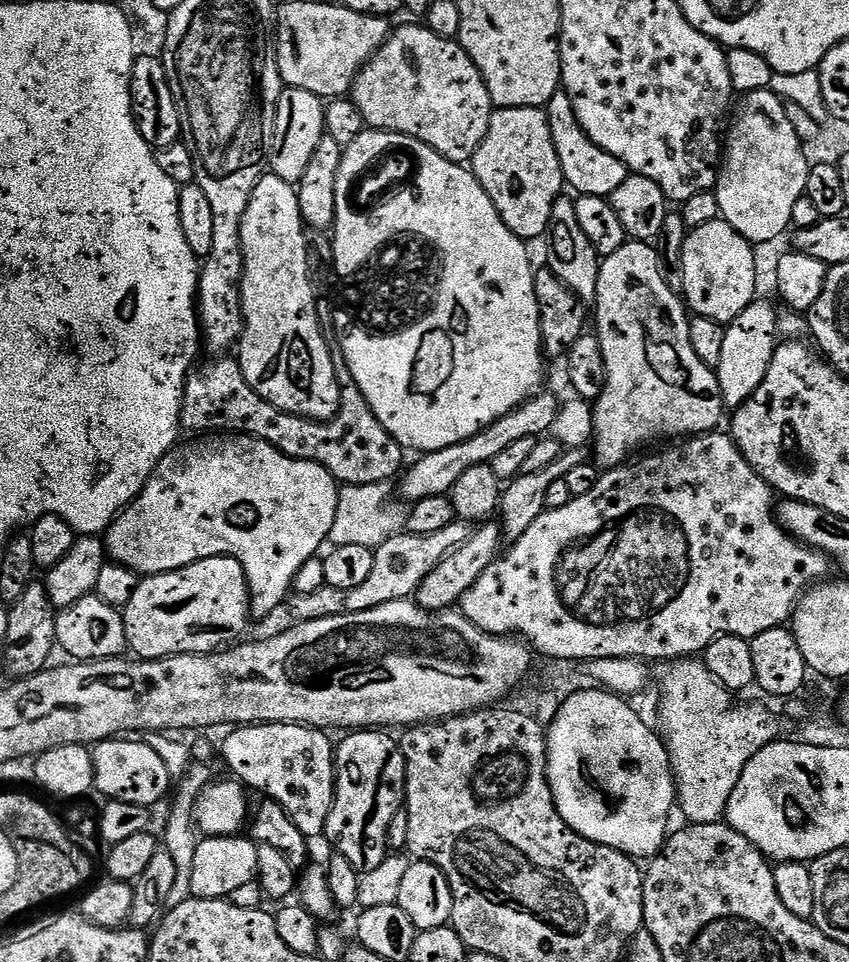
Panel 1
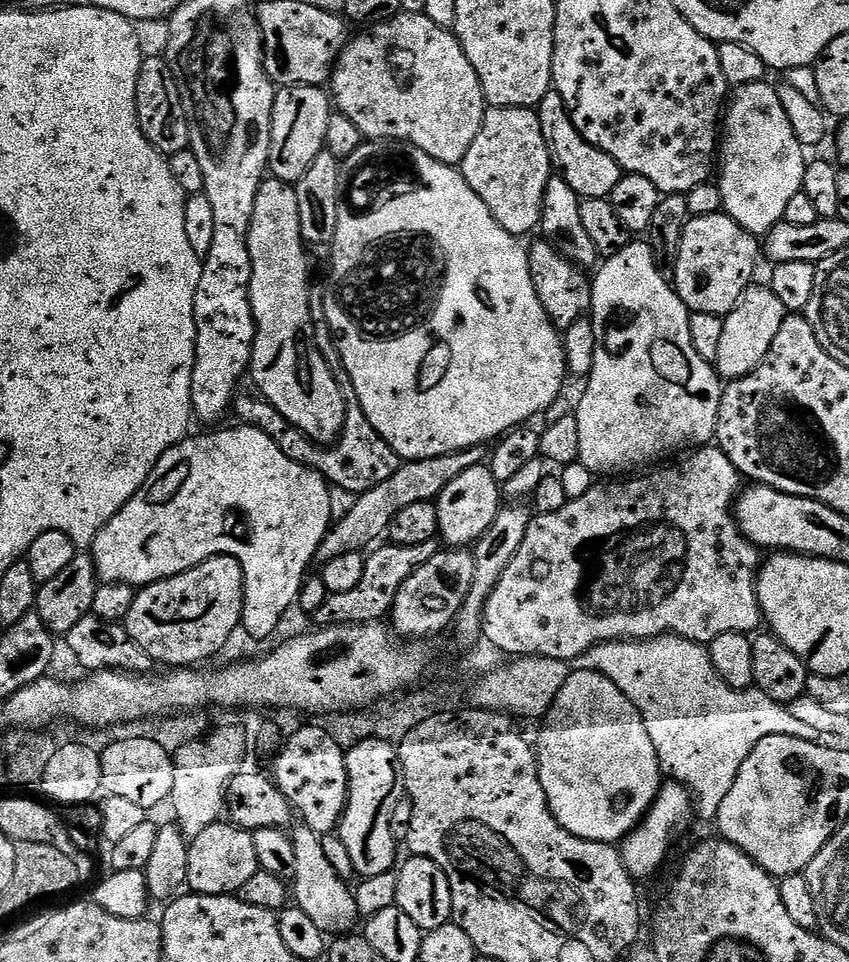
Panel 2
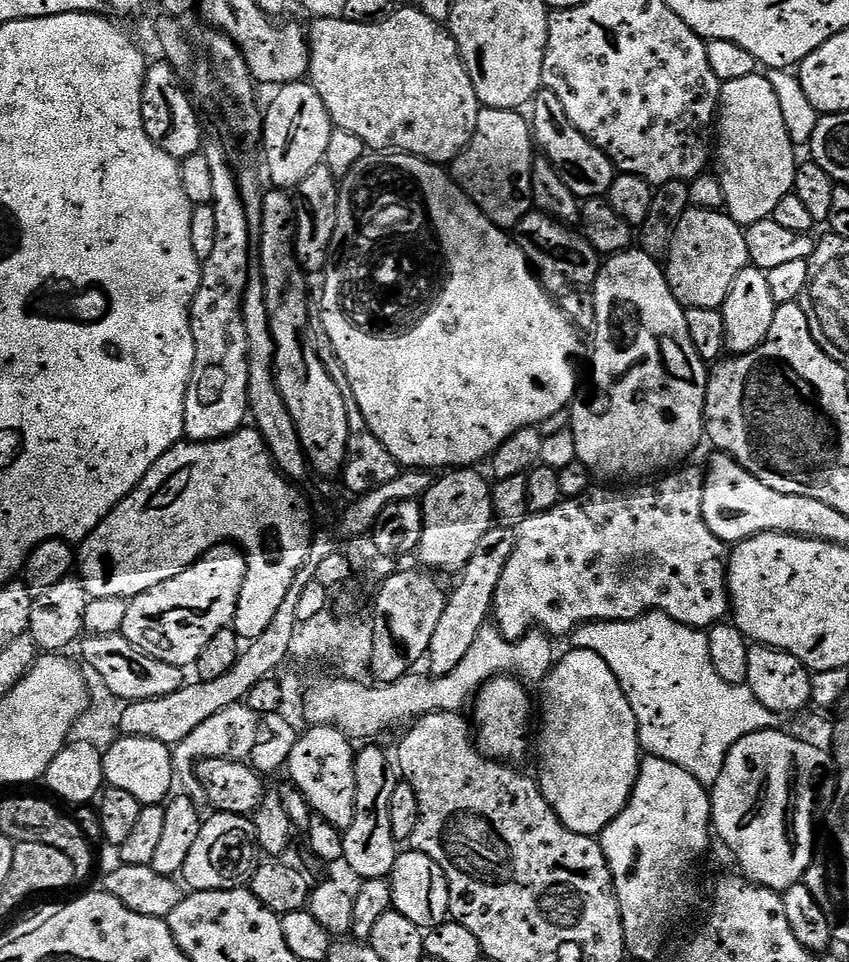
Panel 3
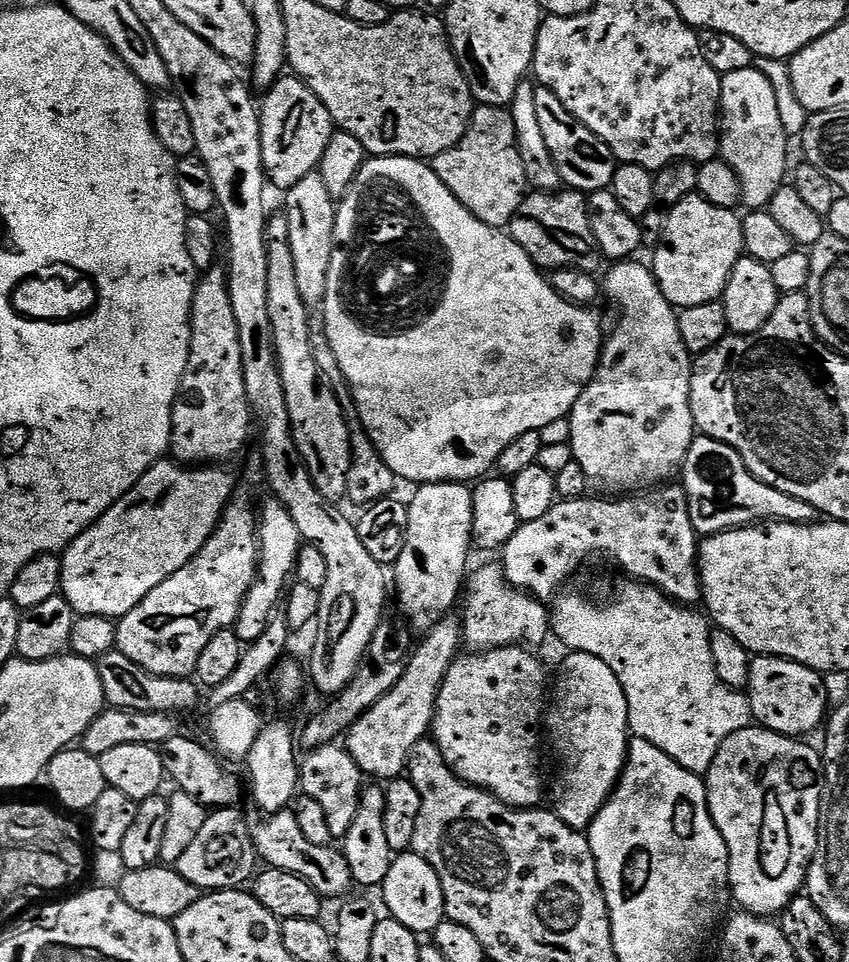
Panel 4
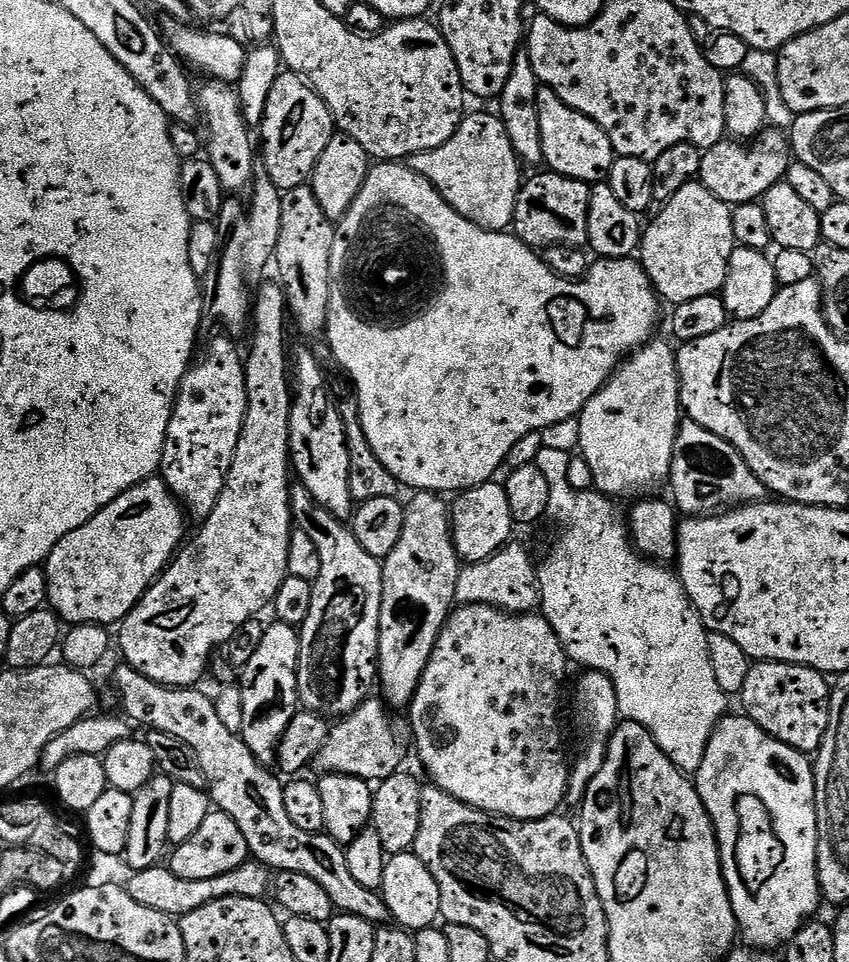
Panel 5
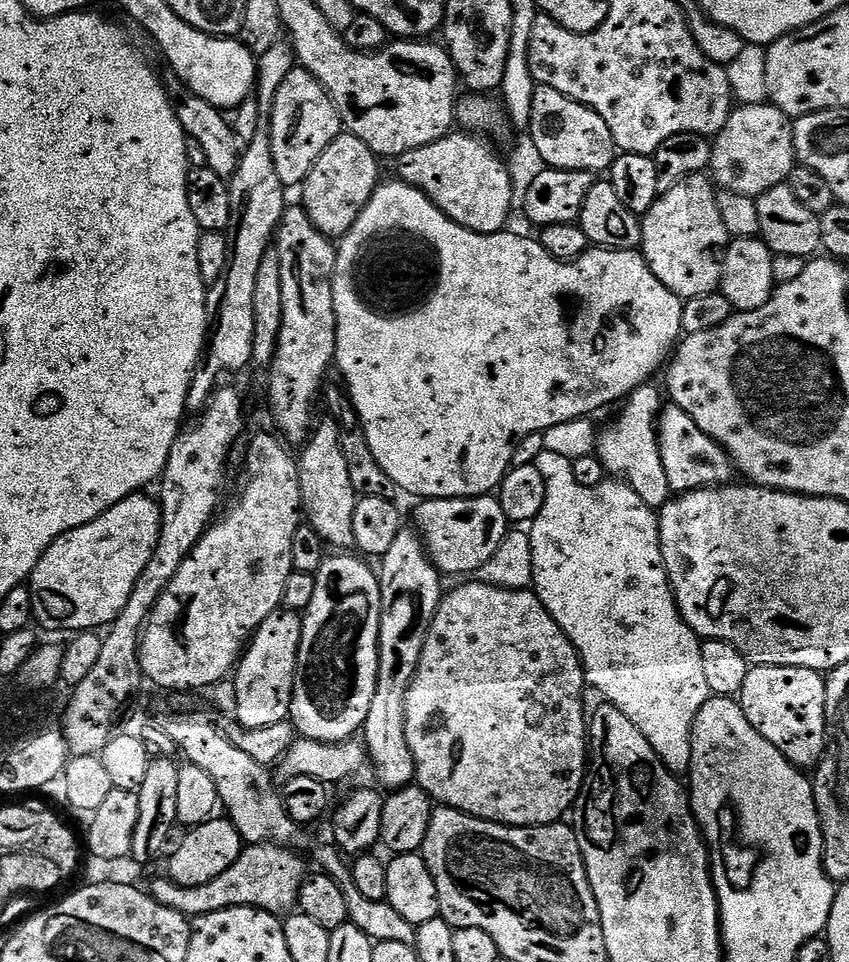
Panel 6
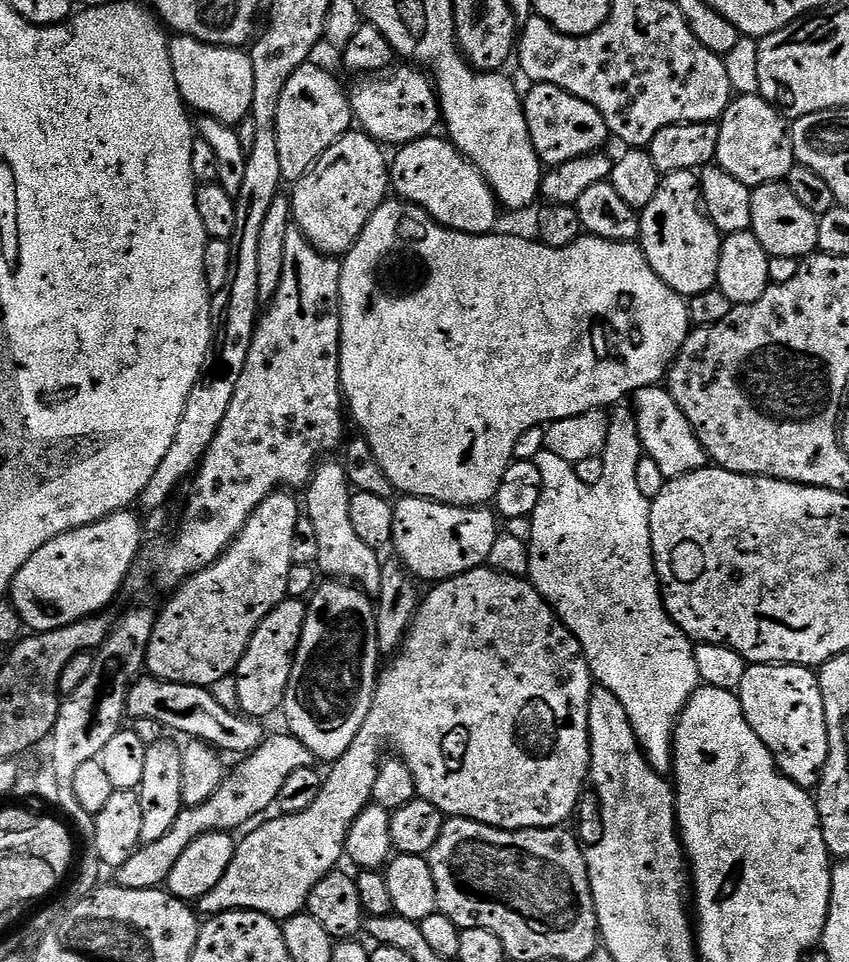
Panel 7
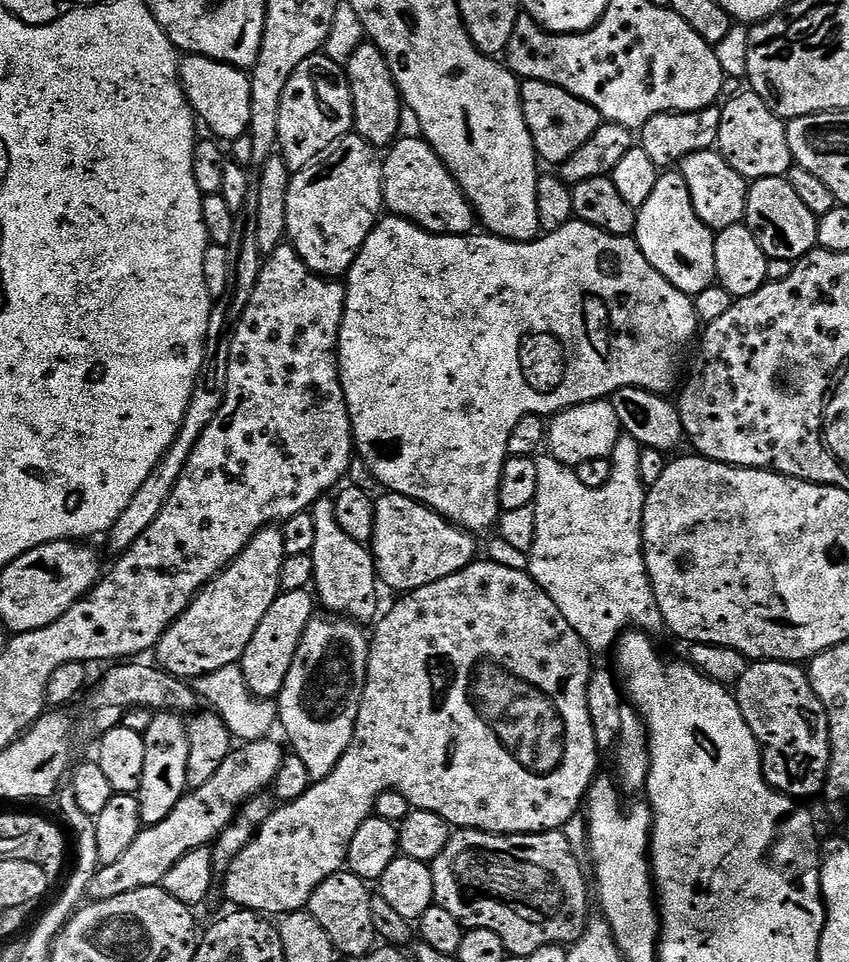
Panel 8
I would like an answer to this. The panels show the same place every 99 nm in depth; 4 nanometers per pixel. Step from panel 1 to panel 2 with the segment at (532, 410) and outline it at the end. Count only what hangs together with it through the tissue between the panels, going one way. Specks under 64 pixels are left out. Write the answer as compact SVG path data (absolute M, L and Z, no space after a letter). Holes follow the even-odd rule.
M479 444L461 452L442 454L438 458L422 458L401 463L400 468L394 470L390 478L386 478L386 482L378 482L374 490L357 495L354 506L350 506L350 514L335 521L324 535L324 541L316 552L315 563L323 566L330 562L330 558L339 558L341 554L368 550L379 536L383 537L387 533L390 522L394 522L394 514L399 514L405 506L414 506L414 502L435 502L442 490L446 490L446 486L450 486L450 482L458 478L458 474L484 464L489 456L489 449Z

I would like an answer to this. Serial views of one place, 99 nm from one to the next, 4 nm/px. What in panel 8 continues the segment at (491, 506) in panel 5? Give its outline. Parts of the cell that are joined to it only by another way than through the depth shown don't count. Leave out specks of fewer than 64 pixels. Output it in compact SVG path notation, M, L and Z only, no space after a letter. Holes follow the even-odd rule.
M385 491L380 495L375 497L374 534L370 551L376 560L379 583L385 589L393 588L396 594L407 594L422 586L430 586L430 582L450 578L450 574L458 574L477 559L477 537L473 533L456 527L433 508L402 494Z

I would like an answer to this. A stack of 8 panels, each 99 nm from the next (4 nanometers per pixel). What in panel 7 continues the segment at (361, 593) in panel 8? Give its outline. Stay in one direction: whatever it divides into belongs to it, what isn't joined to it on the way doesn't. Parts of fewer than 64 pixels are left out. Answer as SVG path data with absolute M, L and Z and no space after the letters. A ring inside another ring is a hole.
M321 463L312 473L304 494L302 508L310 518L310 522L314 522L314 531L318 537L318 558L315 567L323 575L325 572L325 577L351 582L357 588L367 592L369 596L379 597L384 564L382 559L380 560L381 553L377 549L366 546L366 542L358 538L358 533L354 531L354 525L350 522L353 489L344 473L343 463Z

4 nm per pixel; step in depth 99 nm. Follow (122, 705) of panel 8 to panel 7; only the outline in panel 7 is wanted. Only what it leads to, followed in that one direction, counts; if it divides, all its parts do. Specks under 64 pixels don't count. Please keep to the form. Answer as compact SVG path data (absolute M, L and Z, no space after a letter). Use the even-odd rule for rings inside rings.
M144 674L132 683L128 692L127 715L133 721L138 718L154 718L169 733L181 732L184 738L202 740L221 753L237 752L243 758L263 742L266 729L261 721L249 718L239 711L221 706L211 690L202 686L190 686L182 682L159 680L154 675Z

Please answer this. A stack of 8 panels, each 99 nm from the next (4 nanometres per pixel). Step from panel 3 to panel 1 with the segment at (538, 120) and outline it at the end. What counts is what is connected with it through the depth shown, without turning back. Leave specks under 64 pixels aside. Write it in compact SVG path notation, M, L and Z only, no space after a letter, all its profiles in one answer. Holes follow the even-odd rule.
M564 91L556 92L554 98L550 98L546 111L550 122L550 138L554 142L554 150L558 150L558 162L562 166L565 185L581 196L611 197L612 192L618 190L618 186L622 186L622 182L626 182L630 175L627 166L614 154L606 154L606 150L594 143L586 134L586 130L582 130L582 122L578 122L578 114L574 114L574 106L570 106L570 98Z

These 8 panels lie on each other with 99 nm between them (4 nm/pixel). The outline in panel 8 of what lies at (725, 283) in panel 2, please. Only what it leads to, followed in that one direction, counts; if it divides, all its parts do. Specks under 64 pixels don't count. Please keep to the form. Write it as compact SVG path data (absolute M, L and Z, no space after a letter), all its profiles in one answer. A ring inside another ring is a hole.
M678 170L661 171L650 198L637 211L634 239L650 266L686 295L695 298L715 281L716 238L712 229L698 218L694 202L690 202L690 186L686 186L686 178Z

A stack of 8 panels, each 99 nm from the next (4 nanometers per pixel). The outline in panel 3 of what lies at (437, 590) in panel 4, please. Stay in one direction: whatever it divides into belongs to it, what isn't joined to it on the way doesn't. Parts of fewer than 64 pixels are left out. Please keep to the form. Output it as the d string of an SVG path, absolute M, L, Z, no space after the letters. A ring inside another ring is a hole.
M471 467L448 470L444 476L433 479L428 493L422 497L424 529L418 549L418 557L425 569L433 573L463 572L470 554L478 546L478 538L494 526L492 511L492 490L489 481L484 481Z

